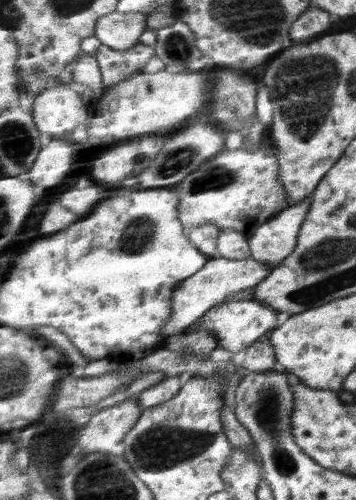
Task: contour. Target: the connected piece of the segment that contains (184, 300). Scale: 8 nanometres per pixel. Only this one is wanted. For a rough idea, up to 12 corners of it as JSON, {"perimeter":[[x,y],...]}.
{"perimeter":[[251,255],[210,258],[172,294],[162,339],[272,270]]}

